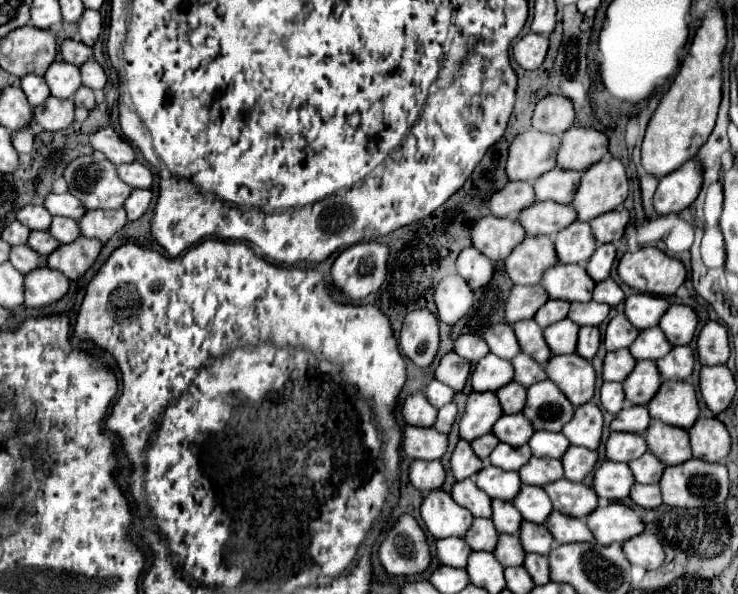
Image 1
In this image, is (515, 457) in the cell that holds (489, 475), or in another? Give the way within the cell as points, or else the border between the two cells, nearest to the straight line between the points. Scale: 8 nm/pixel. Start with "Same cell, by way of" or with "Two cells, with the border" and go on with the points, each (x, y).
Two cells, with the border (487, 462), (492, 463), (494, 466), (497, 466), (498, 468), (503, 468), (507, 471), (517, 471)

